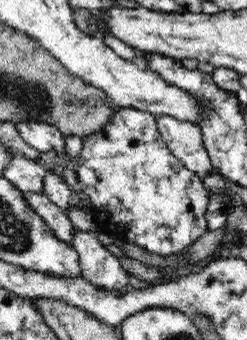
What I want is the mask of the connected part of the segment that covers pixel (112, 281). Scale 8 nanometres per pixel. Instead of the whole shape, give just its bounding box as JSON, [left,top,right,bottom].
[70,227,128,289]

